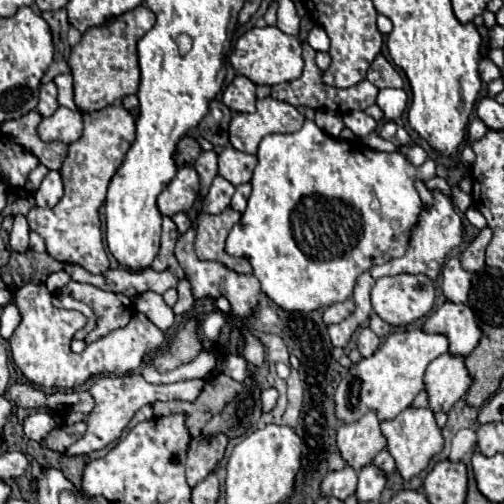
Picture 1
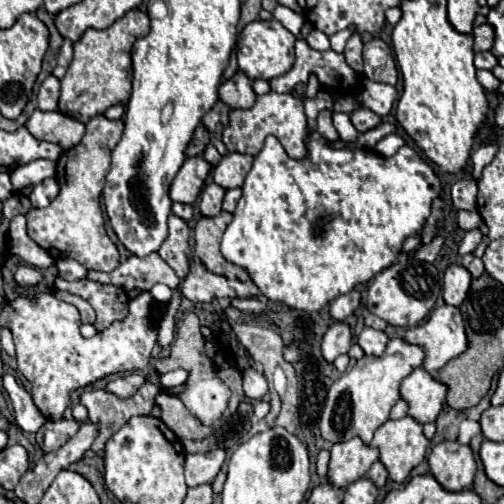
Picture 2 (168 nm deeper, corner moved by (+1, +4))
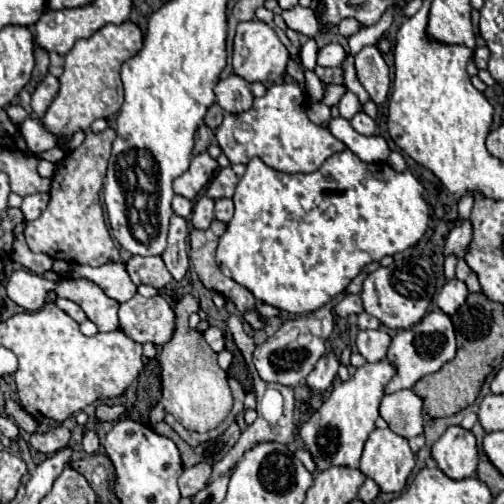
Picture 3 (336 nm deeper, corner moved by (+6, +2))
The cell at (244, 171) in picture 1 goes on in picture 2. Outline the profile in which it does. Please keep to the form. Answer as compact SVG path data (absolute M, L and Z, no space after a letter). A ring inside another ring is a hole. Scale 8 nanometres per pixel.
M229 153L227 157L221 159L221 163L213 171L213 181L223 187L223 189L233 189L241 187L249 169L253 165L251 155L241 155L241 153Z

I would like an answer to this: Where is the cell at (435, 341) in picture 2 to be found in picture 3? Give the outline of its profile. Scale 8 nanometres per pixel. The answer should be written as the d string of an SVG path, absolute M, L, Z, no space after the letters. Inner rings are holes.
M440 309L430 311L420 323L416 323L410 329L404 329L392 337L392 343L388 349L388 361L396 365L398 373L388 383L386 393L414 387L414 383L418 379L422 379L424 375L436 373L444 363L454 359L454 355L456 355L456 339L454 339L454 325L452 325L450 317Z

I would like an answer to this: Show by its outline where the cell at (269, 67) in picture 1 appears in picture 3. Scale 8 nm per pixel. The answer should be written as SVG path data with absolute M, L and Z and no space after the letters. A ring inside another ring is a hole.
M252 19L246 23L240 23L236 29L236 37L234 37L234 55L232 55L232 65L234 65L234 73L240 75L244 81L254 83L272 83L276 81L280 75L284 75L286 63L288 63L288 49L284 47L284 43L278 39L276 31L272 27L268 27L266 23Z

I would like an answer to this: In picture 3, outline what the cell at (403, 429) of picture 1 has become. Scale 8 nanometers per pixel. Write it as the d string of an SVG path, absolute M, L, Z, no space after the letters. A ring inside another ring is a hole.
M374 429L366 441L360 469L386 493L400 493L416 465L408 439L390 429Z

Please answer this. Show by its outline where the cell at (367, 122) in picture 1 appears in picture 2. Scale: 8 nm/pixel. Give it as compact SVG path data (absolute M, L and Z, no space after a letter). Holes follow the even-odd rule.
M367 107L355 109L355 111L351 113L351 121L353 121L353 125L355 125L355 129L357 129L359 133L365 133L365 131L381 125L381 117L375 115L373 111L369 111Z

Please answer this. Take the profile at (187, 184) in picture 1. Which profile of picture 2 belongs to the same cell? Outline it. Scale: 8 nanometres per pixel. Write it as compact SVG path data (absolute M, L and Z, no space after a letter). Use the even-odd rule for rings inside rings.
M189 157L171 185L171 199L179 203L193 203L199 197L209 171L211 163L203 157Z

